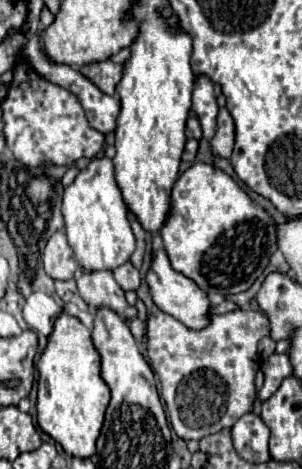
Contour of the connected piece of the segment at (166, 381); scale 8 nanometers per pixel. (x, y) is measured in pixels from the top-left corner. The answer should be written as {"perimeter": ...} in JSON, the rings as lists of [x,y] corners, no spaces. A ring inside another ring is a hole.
{"perimeter":[[[249,308],[209,314],[209,324],[201,330],[191,330],[165,312],[149,316],[147,356],[159,376],[169,422],[179,438],[185,442],[199,440],[231,428],[243,414],[253,410],[257,398],[255,374],[259,370],[257,342],[263,336],[269,336],[267,316]]]}

